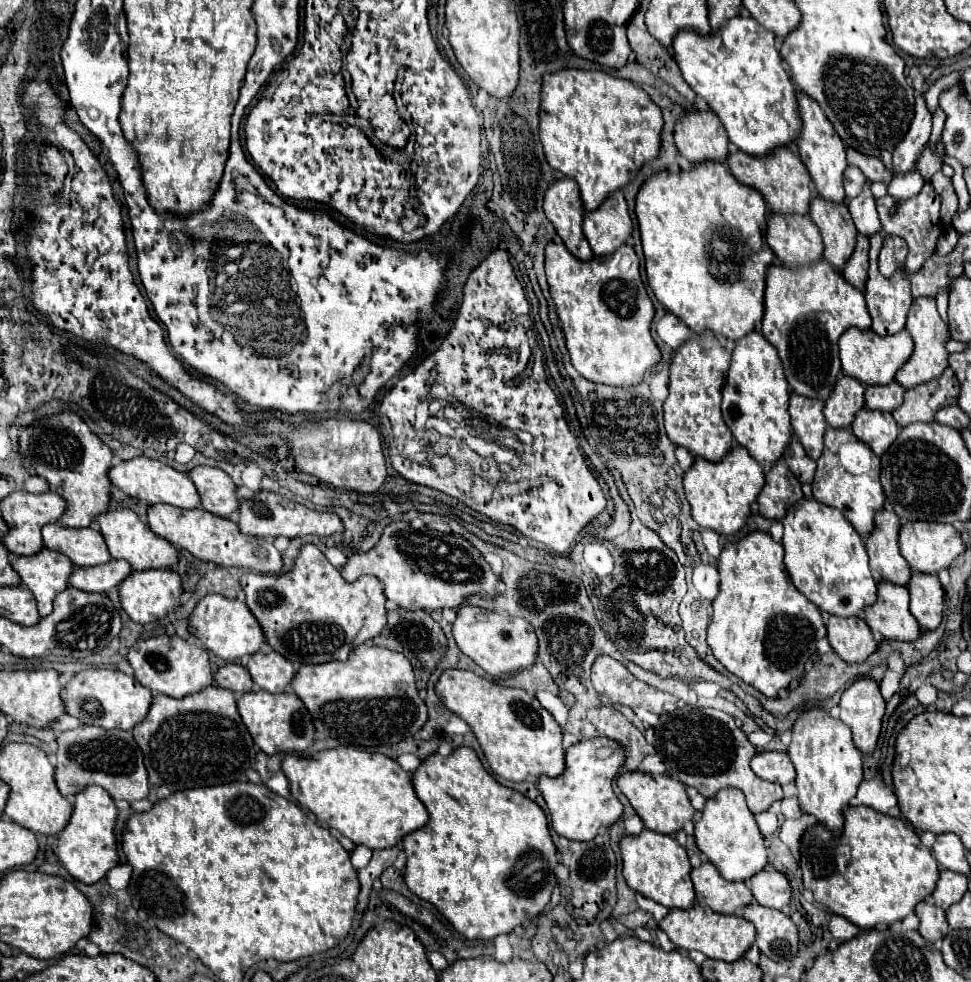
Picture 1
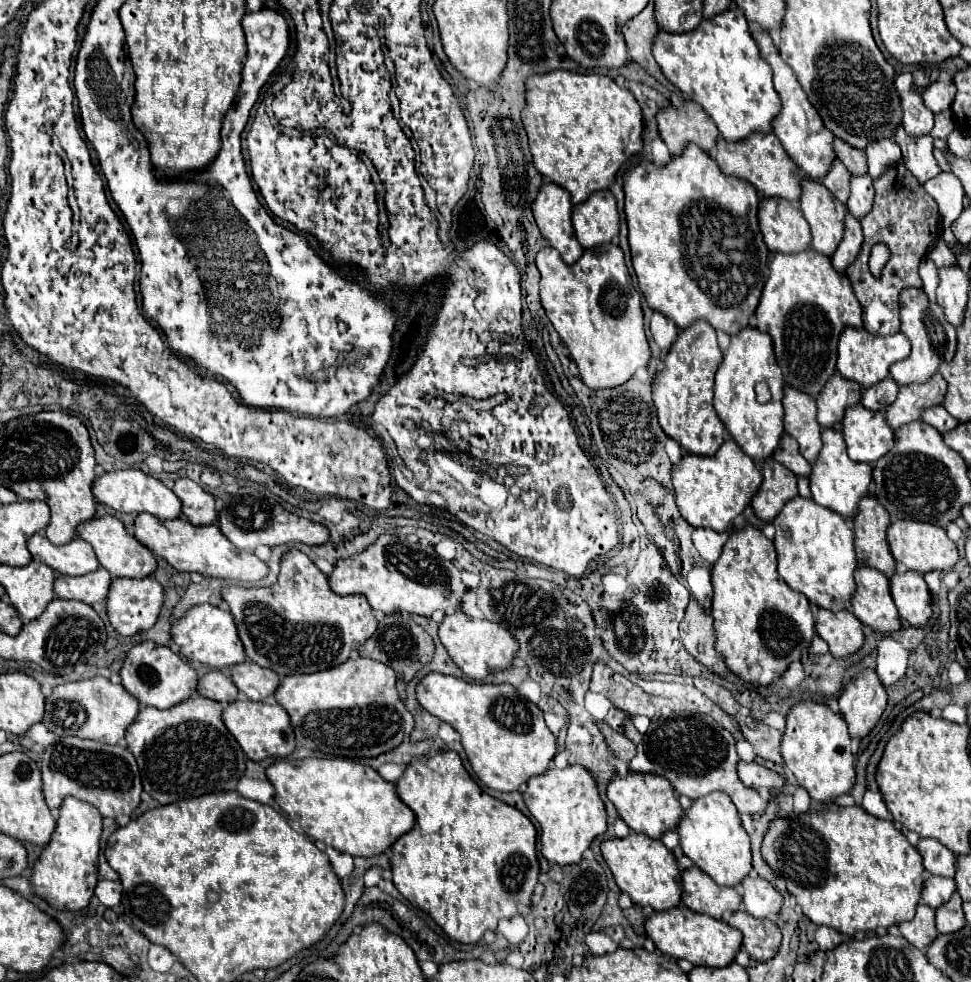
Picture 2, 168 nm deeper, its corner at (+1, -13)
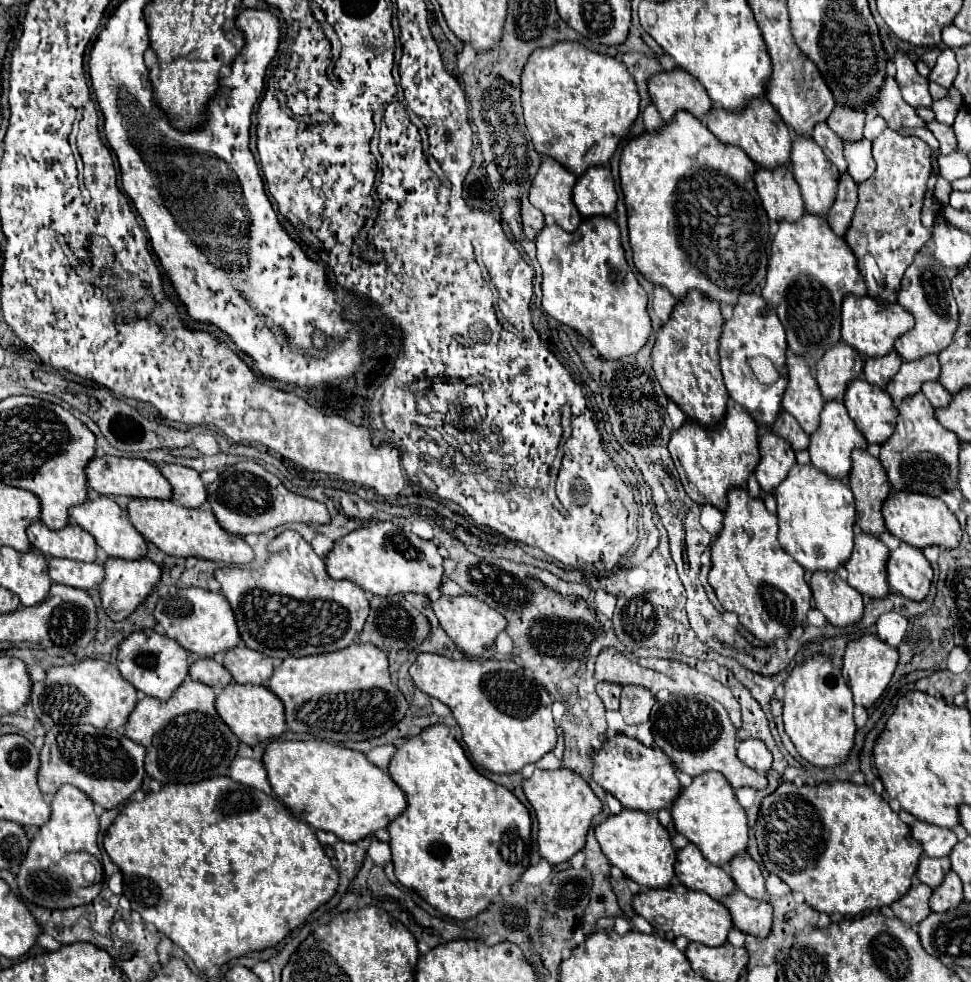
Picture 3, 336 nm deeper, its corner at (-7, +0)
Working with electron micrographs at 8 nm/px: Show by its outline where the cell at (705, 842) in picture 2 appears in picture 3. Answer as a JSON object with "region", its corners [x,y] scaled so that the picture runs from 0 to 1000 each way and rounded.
{"region":[[[726,786],[718,790],[710,802],[703,802],[697,817],[693,817],[691,821],[691,829],[697,847],[714,857],[722,866],[722,870],[736,882],[747,882],[753,878],[753,874],[769,866],[769,829],[759,817],[753,798],[740,786]]]}

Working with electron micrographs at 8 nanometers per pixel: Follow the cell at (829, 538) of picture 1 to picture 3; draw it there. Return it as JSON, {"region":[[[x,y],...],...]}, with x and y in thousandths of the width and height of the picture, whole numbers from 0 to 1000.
{"region":[[[819,473],[813,487],[800,495],[798,509],[802,552],[819,572],[833,582],[862,582],[874,570],[881,554],[881,507],[870,491],[860,491],[858,487],[843,483],[835,473]]]}

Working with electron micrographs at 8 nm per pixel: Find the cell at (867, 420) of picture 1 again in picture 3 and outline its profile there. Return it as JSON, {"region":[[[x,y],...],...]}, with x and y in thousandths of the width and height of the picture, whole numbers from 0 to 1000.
{"region":[[[883,385],[870,399],[870,413],[895,452],[909,452],[920,444],[924,415],[911,397]]]}

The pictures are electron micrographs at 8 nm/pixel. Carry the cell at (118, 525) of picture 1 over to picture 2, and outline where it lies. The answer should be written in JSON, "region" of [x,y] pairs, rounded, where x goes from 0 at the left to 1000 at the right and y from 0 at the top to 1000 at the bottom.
{"region":[[[108,524],[102,529],[100,526],[92,529],[83,535],[79,535],[79,545],[96,557],[102,575],[106,579],[110,579],[116,588],[143,588],[143,590],[147,590],[147,588],[153,588],[162,579],[160,565],[151,557],[147,557],[137,545],[133,545],[120,526]]]}

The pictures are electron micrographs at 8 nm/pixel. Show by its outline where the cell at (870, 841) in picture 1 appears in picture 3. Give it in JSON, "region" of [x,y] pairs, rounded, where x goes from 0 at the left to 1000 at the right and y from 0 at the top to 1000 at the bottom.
{"region":[[[806,796],[794,811],[790,811],[784,819],[784,825],[782,825],[782,835],[780,835],[780,841],[778,841],[778,851],[780,851],[780,859],[782,859],[782,870],[786,874],[786,880],[788,884],[794,888],[794,890],[800,890],[817,908],[825,908],[829,919],[833,923],[837,923],[841,929],[852,929],[852,931],[866,931],[866,933],[885,933],[893,927],[901,927],[901,925],[909,925],[909,923],[918,923],[922,916],[930,914],[938,900],[940,900],[940,894],[942,894],[942,888],[944,888],[944,882],[946,882],[946,876],[951,872],[951,864],[949,859],[938,851],[938,845],[932,837],[928,837],[928,833],[924,831],[924,827],[918,825],[916,817],[905,811],[897,800],[889,798],[889,800],[883,800],[878,796],[858,796],[858,798],[843,798],[843,800],[819,800],[819,798],[813,798],[813,796]]]}

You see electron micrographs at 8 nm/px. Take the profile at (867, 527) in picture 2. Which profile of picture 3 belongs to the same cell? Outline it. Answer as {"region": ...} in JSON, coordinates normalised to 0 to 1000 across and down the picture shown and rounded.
{"region":[[[881,458],[876,464],[878,477],[874,483],[874,495],[883,511],[883,538],[905,548],[911,542],[907,515],[918,503],[911,479],[903,466],[889,458]]]}

